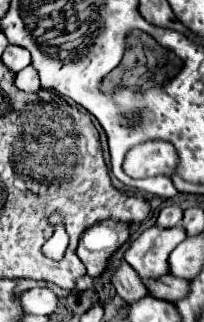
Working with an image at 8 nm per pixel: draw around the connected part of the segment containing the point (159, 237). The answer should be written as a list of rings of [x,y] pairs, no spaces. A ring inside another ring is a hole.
[[[153,226],[149,230],[145,230],[137,240],[133,240],[131,248],[127,250],[125,254],[125,260],[133,266],[133,270],[143,278],[143,280],[157,280],[159,276],[165,276],[169,274],[169,254],[173,252],[173,248],[177,244],[181,244],[183,240],[187,238],[185,234],[185,228],[183,226],[175,226],[175,228],[159,228],[159,226]]]

